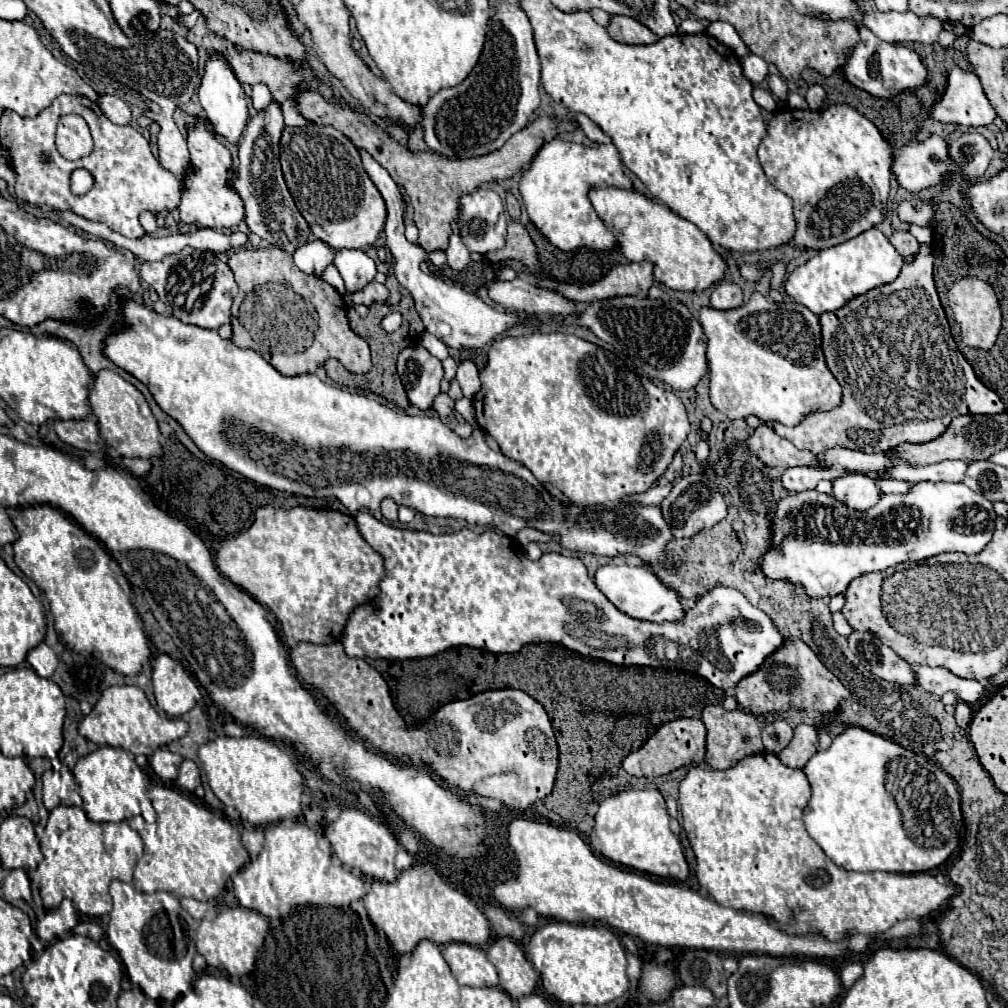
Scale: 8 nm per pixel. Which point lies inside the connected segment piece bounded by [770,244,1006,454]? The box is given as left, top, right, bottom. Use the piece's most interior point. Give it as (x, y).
(901, 382)

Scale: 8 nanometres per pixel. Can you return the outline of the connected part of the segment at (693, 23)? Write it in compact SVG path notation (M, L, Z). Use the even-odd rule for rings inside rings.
M686 18L678 26L678 32L680 34L698 34L698 32L704 32L704 30L706 30L706 26L702 22L698 22L696 18Z

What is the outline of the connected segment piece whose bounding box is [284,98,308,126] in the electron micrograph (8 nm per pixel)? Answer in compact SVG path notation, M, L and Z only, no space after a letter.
M290 98L290 100L286 100L284 120L286 120L286 124L288 124L288 126L306 126L306 122L308 122L304 116L300 116L300 114L298 114L296 104L294 104L294 100L292 100L292 98Z

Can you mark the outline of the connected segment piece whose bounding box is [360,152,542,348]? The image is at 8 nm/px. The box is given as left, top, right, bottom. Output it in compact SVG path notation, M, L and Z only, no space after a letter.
M360 152L360 154L362 154L362 164L364 164L368 176L372 178L372 182L376 184L376 188L380 190L380 194L382 194L382 198L386 202L386 212L388 212L386 226L384 226L384 232L386 232L386 248L394 256L394 274L396 274L396 280L414 298L416 312L418 312L418 316L424 322L426 332L434 334L436 338L440 338L450 348L482 348L488 342L492 342L494 338L498 338L502 334L502 330L508 330L510 326L516 326L522 320L526 320L532 326L540 326L542 324L542 318L540 316L536 316L536 318L520 318L514 312L500 312L500 310L484 304L472 292L464 292L458 284L440 280L440 278L436 278L432 274L424 274L420 270L420 264L423 261L430 260L434 265L444 265L447 261L445 252L433 251L428 253L420 248L420 246L410 244L404 238L404 222L402 222L402 216L404 216L404 206L406 204L402 200L400 188L396 186L396 182L390 178L390 174L372 156L368 156L366 152Z

